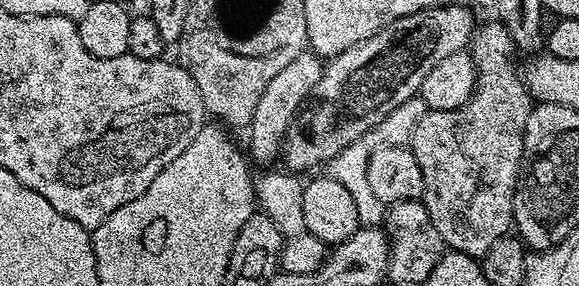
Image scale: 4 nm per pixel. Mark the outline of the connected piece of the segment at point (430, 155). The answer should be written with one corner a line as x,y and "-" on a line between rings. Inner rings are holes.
491,19
477,24
470,42
472,62
476,68
476,86
462,107
442,111
428,109
418,127
414,127
410,148
418,167
422,167
424,180
424,205
430,215
430,223
438,227
445,246
453,253
465,253
474,258
482,258
498,239
509,236
513,228
512,204
516,187
520,183
520,164
524,158
524,132
526,119
530,119
533,99
524,85
521,70
516,69
512,58
514,46
512,36
499,19

